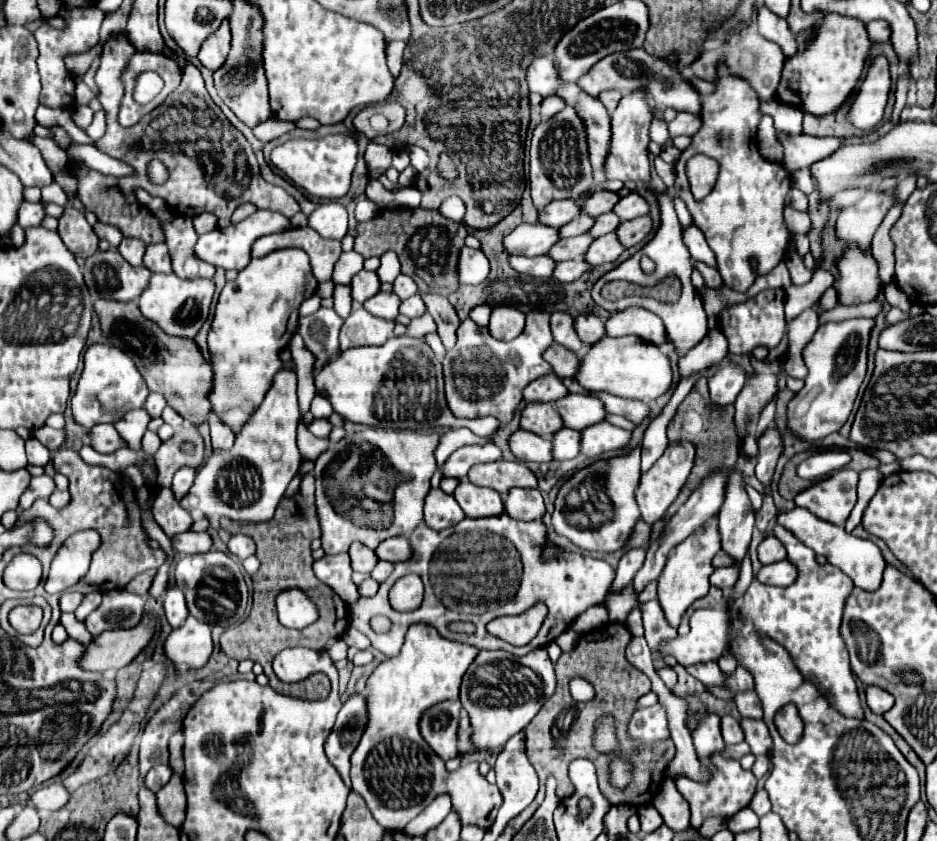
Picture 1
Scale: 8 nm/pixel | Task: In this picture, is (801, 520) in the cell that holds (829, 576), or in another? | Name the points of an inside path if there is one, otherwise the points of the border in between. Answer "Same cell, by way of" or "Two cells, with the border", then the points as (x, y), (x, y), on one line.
Two cells, with the border (777, 525), (782, 525), (786, 530), (793, 532), (794, 536), (802, 544), (811, 548), (817, 555)

